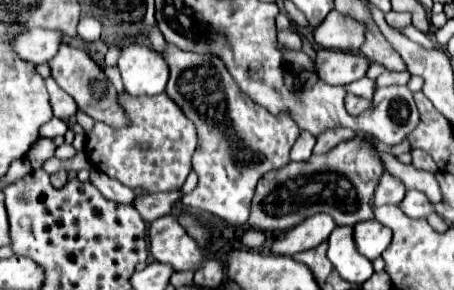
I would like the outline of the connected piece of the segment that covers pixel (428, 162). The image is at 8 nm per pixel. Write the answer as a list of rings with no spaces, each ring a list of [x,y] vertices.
[[[412,150],[412,166],[428,172],[438,172],[436,162],[432,162],[432,156],[424,150]]]

